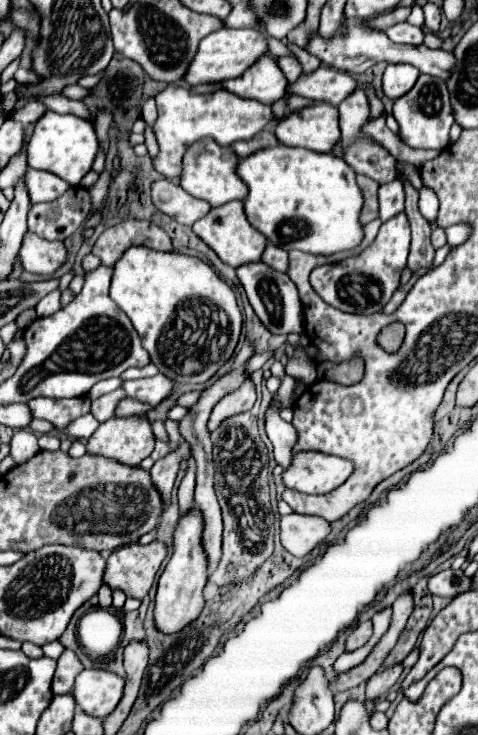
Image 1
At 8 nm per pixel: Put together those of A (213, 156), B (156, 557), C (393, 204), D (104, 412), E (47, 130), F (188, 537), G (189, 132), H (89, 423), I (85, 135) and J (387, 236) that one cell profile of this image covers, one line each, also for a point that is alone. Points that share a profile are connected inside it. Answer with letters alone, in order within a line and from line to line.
A
B
C
D
E I
F
G
H
J

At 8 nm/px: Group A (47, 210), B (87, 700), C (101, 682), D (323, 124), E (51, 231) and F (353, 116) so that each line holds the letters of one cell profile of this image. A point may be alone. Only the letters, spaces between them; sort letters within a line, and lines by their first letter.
A E
B C
D
F

